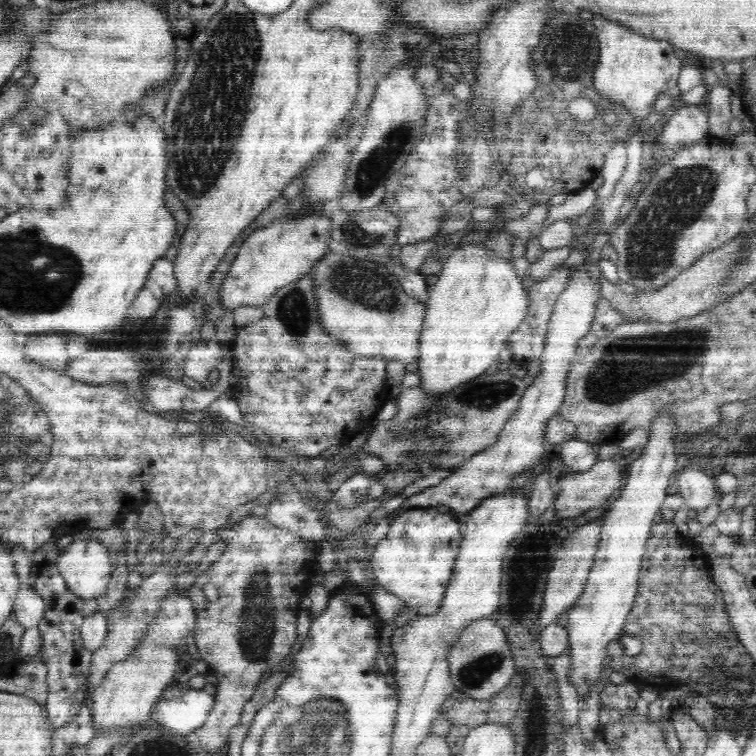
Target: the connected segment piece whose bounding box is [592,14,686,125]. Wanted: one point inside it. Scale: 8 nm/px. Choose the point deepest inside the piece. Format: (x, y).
(631, 70)

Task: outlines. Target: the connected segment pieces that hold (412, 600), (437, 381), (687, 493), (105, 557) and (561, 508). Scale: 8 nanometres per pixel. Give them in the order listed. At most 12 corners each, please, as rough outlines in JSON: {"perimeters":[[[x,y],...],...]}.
{"perimeters":[[[412,507],[371,547],[375,584],[412,615],[442,604],[461,518]],[[452,247],[429,285],[420,387],[491,371],[528,299],[506,257]],[[684,466],[677,489],[691,512],[718,504],[715,479]],[[69,538],[56,560],[82,600],[108,590],[113,562],[94,538]],[[620,460],[568,472],[550,517],[600,508],[622,487]]]}

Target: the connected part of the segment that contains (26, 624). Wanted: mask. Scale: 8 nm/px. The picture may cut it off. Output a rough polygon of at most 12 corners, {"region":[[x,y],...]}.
{"region":[[32,587],[19,588],[13,606],[16,620],[36,627],[45,612]]}

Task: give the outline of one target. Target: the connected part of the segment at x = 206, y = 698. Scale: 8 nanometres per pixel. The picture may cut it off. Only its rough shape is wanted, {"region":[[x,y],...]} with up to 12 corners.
{"region":[[176,682],[150,718],[186,736],[204,726],[215,697]]}

